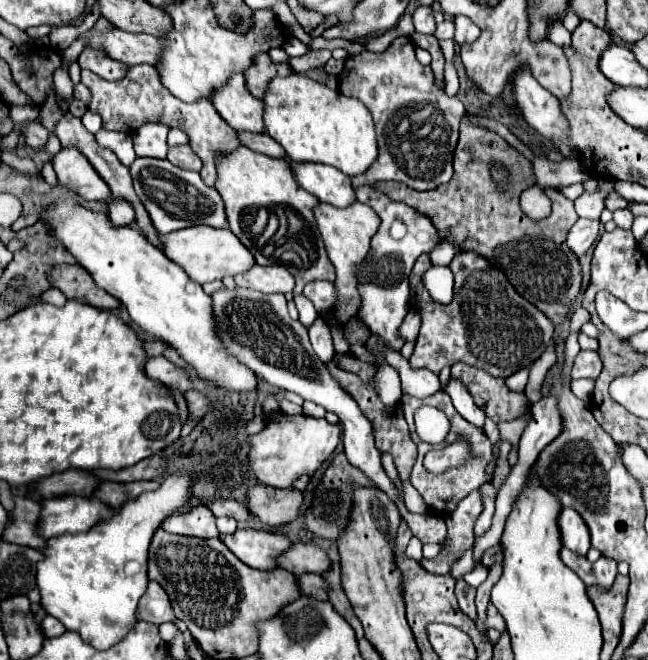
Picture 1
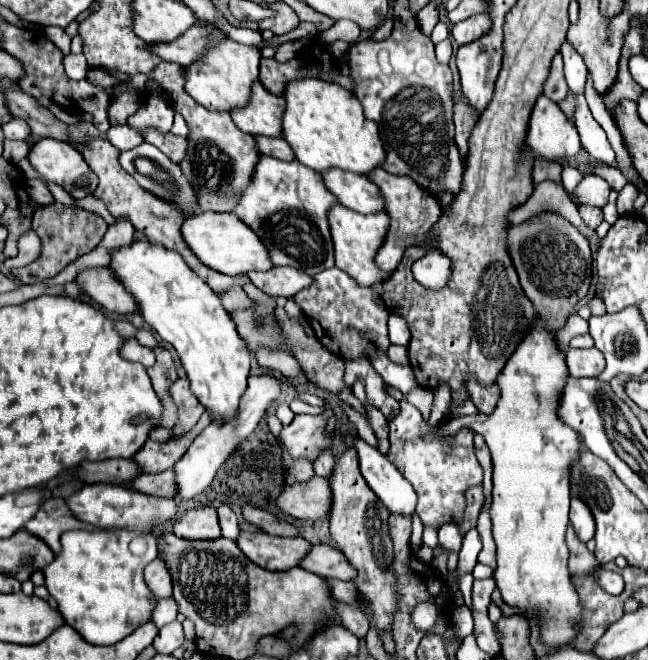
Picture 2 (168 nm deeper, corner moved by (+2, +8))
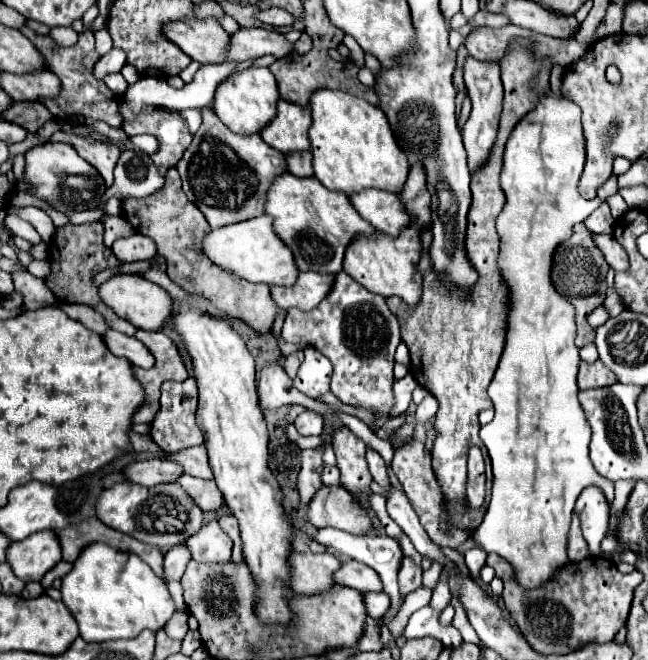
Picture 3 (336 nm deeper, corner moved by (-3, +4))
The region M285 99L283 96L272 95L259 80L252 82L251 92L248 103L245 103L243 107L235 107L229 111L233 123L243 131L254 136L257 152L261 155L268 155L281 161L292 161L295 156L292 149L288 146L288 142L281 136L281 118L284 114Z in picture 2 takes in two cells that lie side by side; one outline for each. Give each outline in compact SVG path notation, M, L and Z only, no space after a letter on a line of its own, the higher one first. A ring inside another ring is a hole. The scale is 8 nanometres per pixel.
M259 80L252 82L248 103L229 111L233 123L250 135L281 137L281 118L284 114L285 99L272 95Z
M267 135L254 136L257 152L268 155L281 161L292 161L295 156L288 142L281 137L270 137Z

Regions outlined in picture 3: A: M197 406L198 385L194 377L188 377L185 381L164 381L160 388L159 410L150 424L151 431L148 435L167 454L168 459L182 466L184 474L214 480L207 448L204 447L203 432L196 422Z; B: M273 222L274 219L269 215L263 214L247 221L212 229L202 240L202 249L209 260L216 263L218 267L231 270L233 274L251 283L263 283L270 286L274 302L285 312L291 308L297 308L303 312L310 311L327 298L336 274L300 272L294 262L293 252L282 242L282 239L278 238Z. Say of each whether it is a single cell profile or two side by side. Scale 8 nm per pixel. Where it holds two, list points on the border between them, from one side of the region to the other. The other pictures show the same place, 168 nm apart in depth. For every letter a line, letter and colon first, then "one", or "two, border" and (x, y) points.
A: two, border (203, 444), (181, 448), (167, 455)
B: two, border (300, 272), (297, 275), (296, 281), (290, 286), (270, 286)

